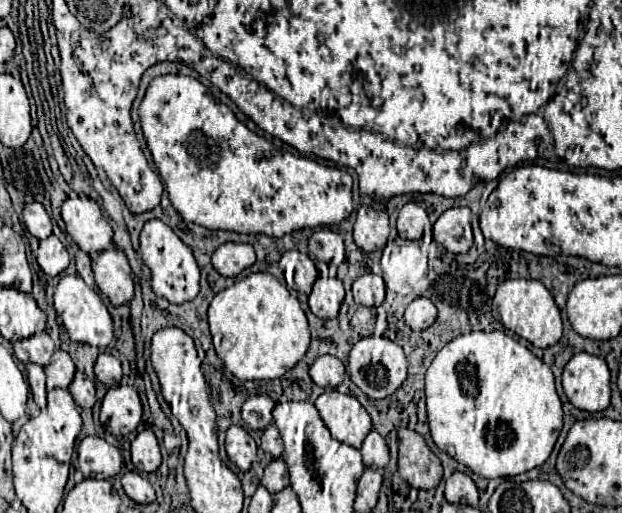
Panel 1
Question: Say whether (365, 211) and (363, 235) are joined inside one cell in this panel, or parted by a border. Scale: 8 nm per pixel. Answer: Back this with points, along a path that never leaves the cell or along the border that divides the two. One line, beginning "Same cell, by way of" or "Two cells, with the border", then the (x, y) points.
Same cell, by way of (361, 223)

